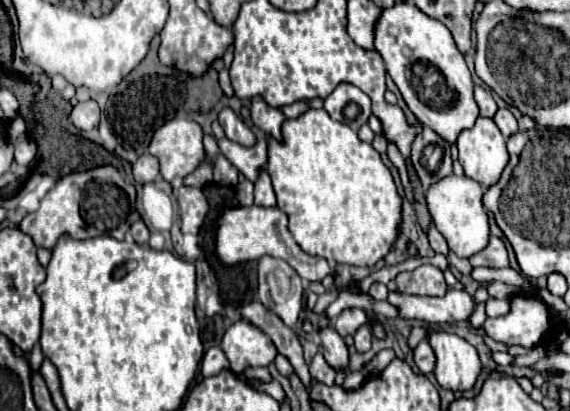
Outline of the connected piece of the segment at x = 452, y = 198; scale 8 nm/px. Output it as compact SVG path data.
M456 175L440 179L426 193L426 201L428 201L430 215L434 219L434 225L448 241L450 251L454 251L458 257L472 257L478 251L482 251L490 241L490 221L482 203L482 195L484 195L484 189L480 183L476 183L474 179L456 177Z

